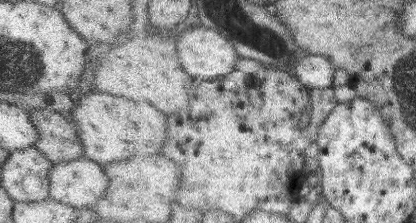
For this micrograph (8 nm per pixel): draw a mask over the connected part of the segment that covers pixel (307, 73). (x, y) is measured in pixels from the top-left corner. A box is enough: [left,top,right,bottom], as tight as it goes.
[295,54,336,92]

